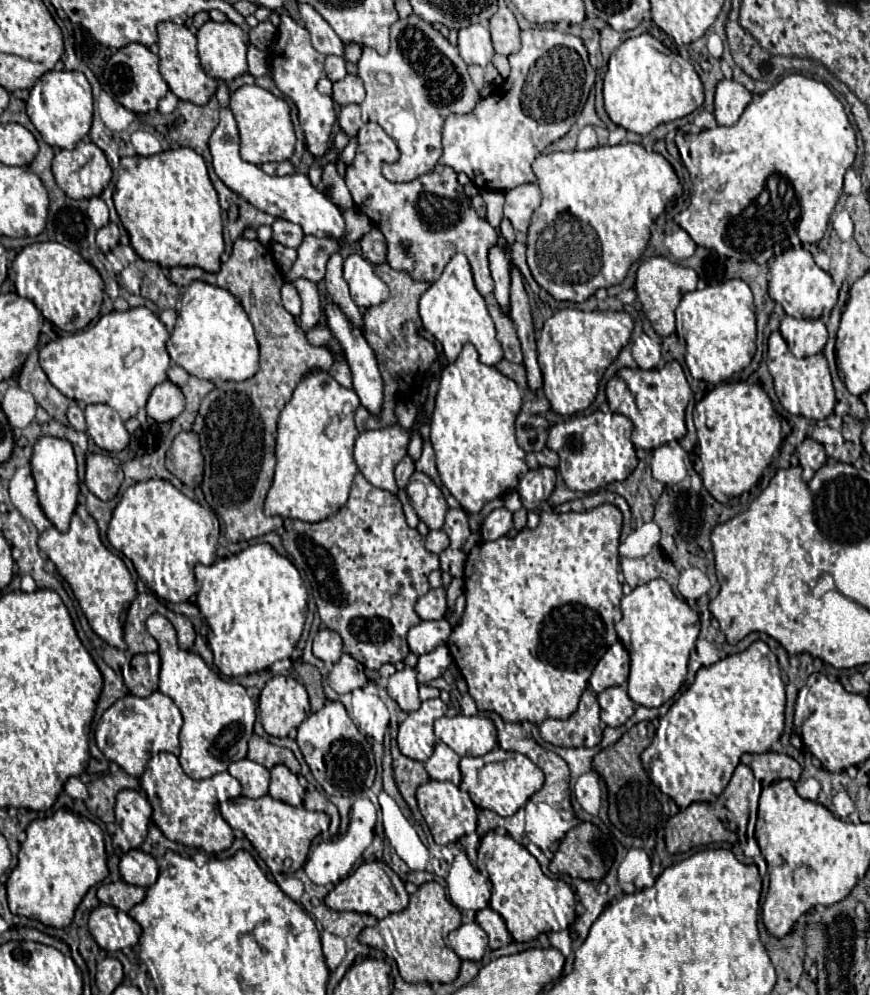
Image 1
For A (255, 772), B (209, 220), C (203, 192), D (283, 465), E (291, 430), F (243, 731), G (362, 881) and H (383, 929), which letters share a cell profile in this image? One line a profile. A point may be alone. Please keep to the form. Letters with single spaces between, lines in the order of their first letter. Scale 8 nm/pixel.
A
B C
D E
F
G
H

